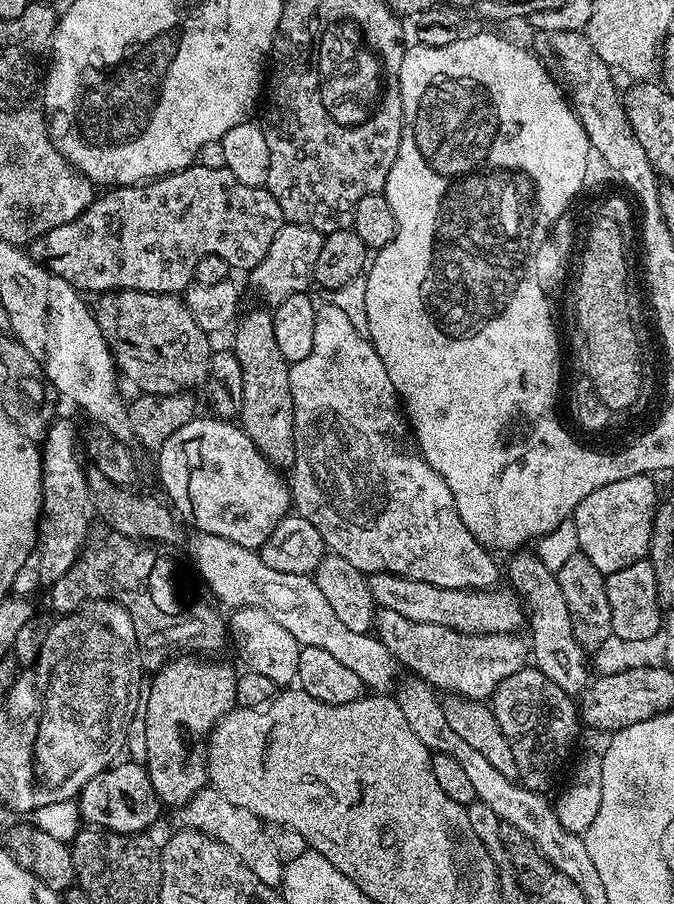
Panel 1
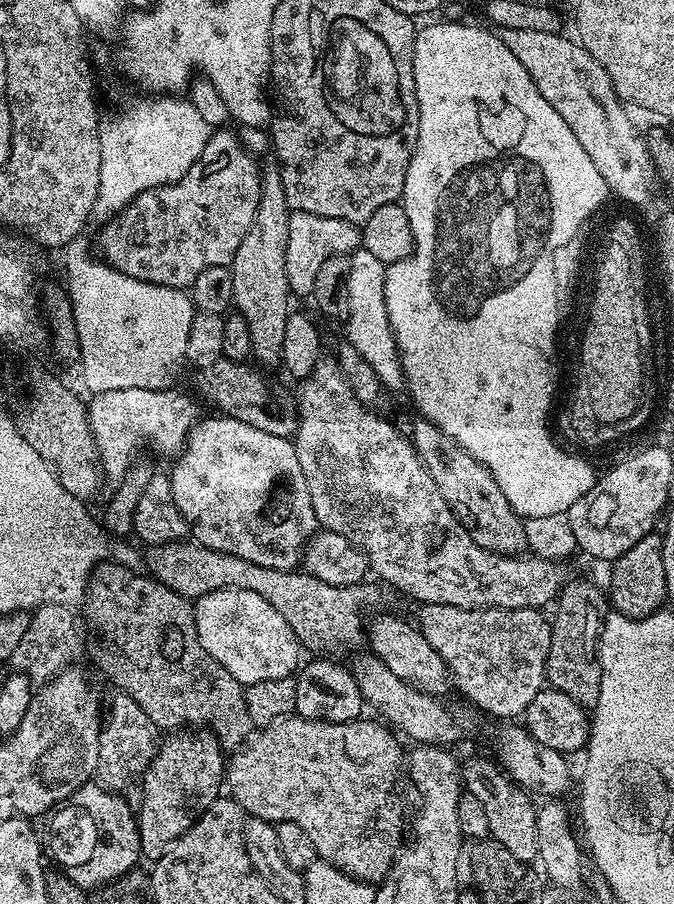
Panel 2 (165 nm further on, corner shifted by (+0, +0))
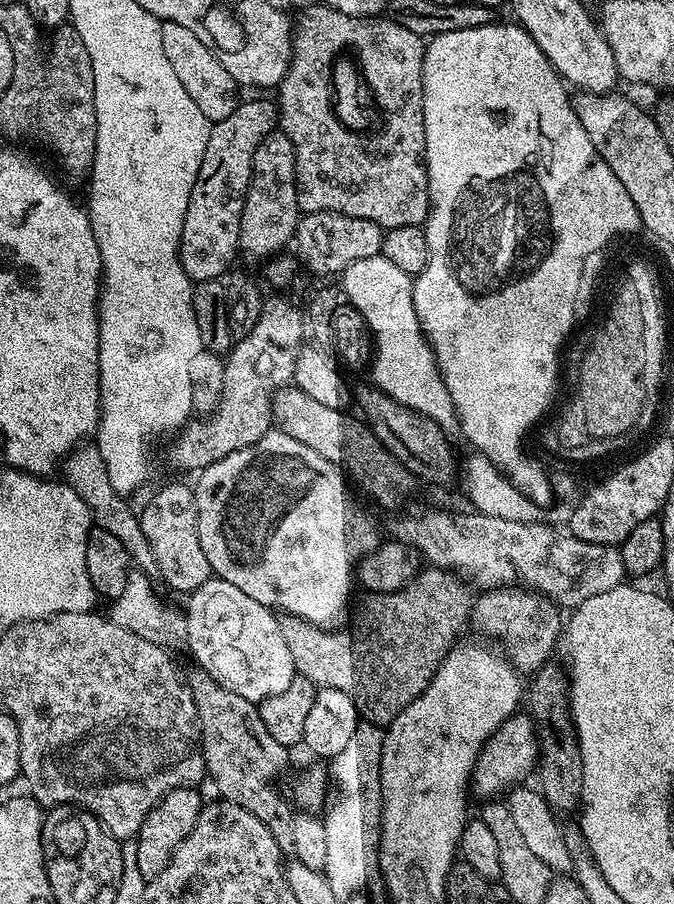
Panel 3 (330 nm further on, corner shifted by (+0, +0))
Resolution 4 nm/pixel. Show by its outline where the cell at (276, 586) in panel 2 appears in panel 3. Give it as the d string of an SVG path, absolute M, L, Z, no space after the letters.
M431 566L425 569L425 572L424 569L417 571L403 588L369 595L369 600L360 608L360 621L352 636L340 632L342 630L317 628L299 616L281 615L282 638L286 638L286 646L290 646L290 658L294 658L297 673L310 678L317 688L333 688L346 694L365 721L379 726L391 724L408 703L427 690L436 669L457 643L456 635L463 630L464 624L466 628L472 614L473 589L457 573Z

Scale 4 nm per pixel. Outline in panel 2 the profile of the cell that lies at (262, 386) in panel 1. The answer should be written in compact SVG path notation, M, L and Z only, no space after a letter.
M268 158L260 168L260 197L254 222L250 222L250 230L246 230L246 238L242 238L242 246L238 246L238 254L234 254L230 269L233 274L232 304L239 316L246 318L246 326L250 326L252 356L260 359L264 364L275 364L275 366L281 363L286 322L290 313L290 306L288 306L290 289L286 278L286 242L290 238L291 217L292 212L286 202L286 190L282 190L280 165L275 159Z

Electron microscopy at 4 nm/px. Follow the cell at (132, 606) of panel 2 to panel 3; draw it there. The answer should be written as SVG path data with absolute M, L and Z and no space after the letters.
M193 667L193 672L186 676L186 683L192 690L194 706L196 707L196 719L198 721L198 739L200 749L204 752L204 766L207 779L212 779L212 784L217 788L219 799L229 800L234 806L242 806L242 810L250 810L254 818L258 818L274 834L277 846L281 853L292 854L294 841L291 834L291 820L294 815L294 808L291 803L284 801L282 793L276 789L272 779L283 770L288 764L289 749L274 742L274 737L266 730L262 723L259 707L253 701L242 698L230 690L223 688L203 668Z

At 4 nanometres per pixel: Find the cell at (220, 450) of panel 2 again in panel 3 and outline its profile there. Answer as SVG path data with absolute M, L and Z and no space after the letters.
M270 430L258 442L246 446L242 450L234 450L234 454L226 454L226 458L218 458L210 466L201 468L195 477L196 513L198 514L198 542L202 542L202 554L206 554L206 562L210 562L213 573L219 579L230 582L230 586L238 586L242 594L250 594L254 602L262 606L279 610L289 616L299 616L301 620L315 624L317 628L335 629L348 616L348 599L354 588L354 569L358 561L373 552L378 546L376 528L372 520L356 505L356 500L348 496L345 477L337 465L332 464L322 454L310 450L310 446L302 446L298 438L290 438L290 434L279 430Z

